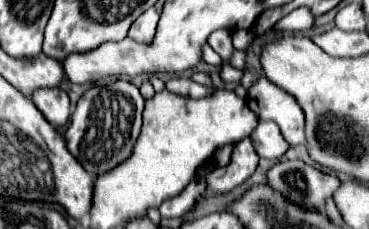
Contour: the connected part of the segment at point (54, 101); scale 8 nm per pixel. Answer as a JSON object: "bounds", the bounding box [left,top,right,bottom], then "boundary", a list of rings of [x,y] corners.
{"bounds":[33,87,71,127],"boundary":[[[53,87],[53,89],[37,89],[33,93],[33,103],[37,109],[43,113],[43,117],[55,127],[63,127],[71,115],[71,105],[69,97],[63,89]]]}

